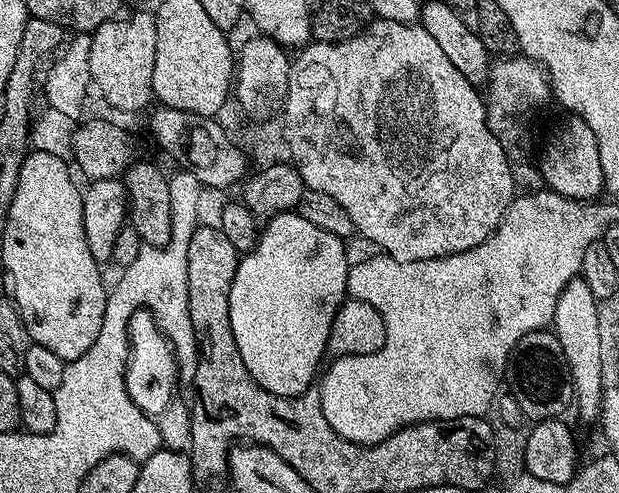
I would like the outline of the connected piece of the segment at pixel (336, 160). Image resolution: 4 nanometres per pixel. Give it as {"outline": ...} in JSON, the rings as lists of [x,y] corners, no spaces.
{"outline":[[[376,18],[349,40],[339,40],[336,44],[312,42],[301,52],[304,53],[297,60],[295,57],[291,61],[288,88],[282,96],[282,118],[287,123],[288,140],[291,141],[292,151],[296,155],[292,164],[304,180],[305,189],[330,194],[349,214],[353,229],[357,233],[361,232],[370,243],[377,244],[380,247],[377,249],[383,255],[398,262],[418,262],[433,260],[439,256],[453,256],[486,242],[486,238],[490,238],[490,234],[504,221],[506,210],[517,195],[518,187],[512,177],[513,165],[502,150],[498,138],[494,138],[494,134],[488,129],[488,118],[484,115],[485,101],[478,88],[446,58],[433,35],[428,34],[419,23],[399,24]]]}

